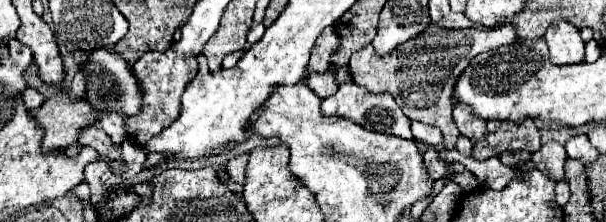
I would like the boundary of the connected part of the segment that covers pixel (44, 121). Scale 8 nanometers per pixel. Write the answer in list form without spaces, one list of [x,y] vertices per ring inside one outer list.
[[[61,92],[43,102],[35,112],[35,122],[45,132],[41,152],[51,152],[73,144],[81,128],[97,122],[97,112],[85,102],[85,98],[73,102],[67,92]]]

